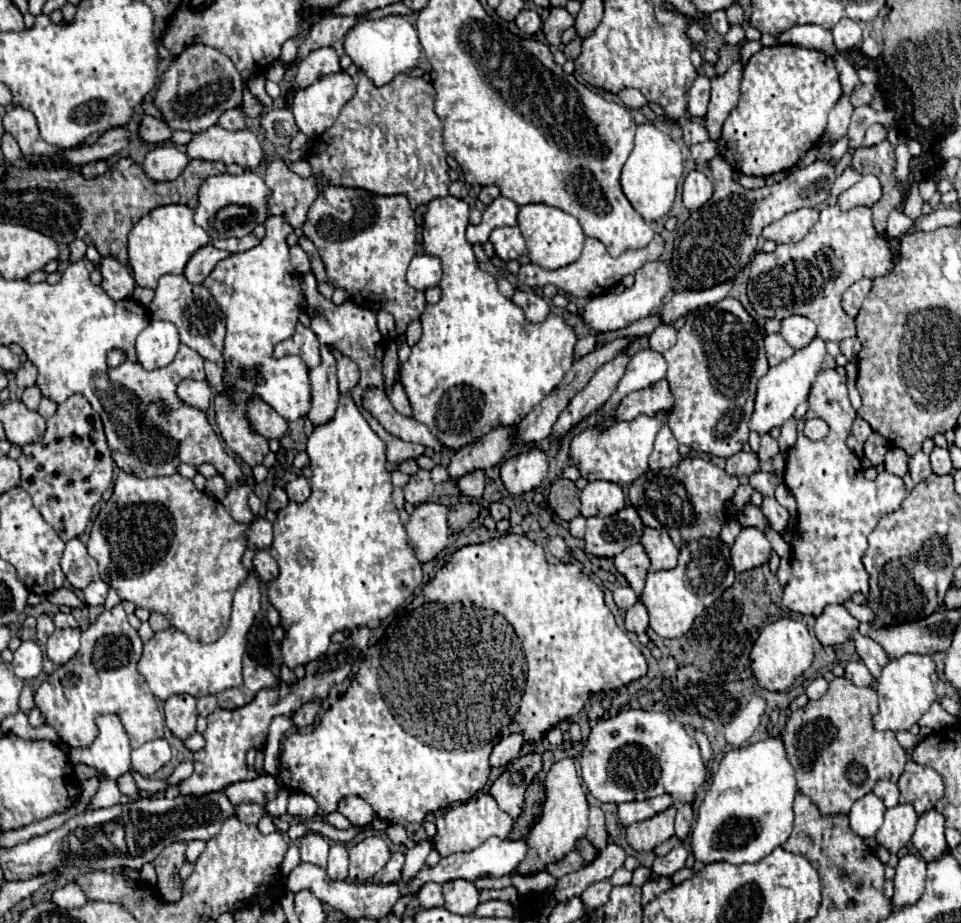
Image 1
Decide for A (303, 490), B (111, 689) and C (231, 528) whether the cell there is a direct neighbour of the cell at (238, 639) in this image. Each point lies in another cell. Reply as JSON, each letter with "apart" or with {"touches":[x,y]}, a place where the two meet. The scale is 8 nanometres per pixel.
{"A":"apart","B":{"touches":[144,678]},"C":{"touches":[230,610]}}

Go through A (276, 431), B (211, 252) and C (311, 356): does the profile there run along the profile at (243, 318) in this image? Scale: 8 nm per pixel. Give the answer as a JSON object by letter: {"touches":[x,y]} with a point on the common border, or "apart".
{"A":{"touches":[269,406]},"B":{"touches":[215,267]},"C":{"touches":[288,355]}}

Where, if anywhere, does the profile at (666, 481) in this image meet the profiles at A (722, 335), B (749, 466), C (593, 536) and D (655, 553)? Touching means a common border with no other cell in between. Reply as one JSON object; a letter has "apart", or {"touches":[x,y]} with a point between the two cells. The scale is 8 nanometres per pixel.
{"A":{"touches":[701,454]},"B":{"touches":[730,474]},"C":{"touches":[637,513]},"D":{"touches":[667,534]}}

